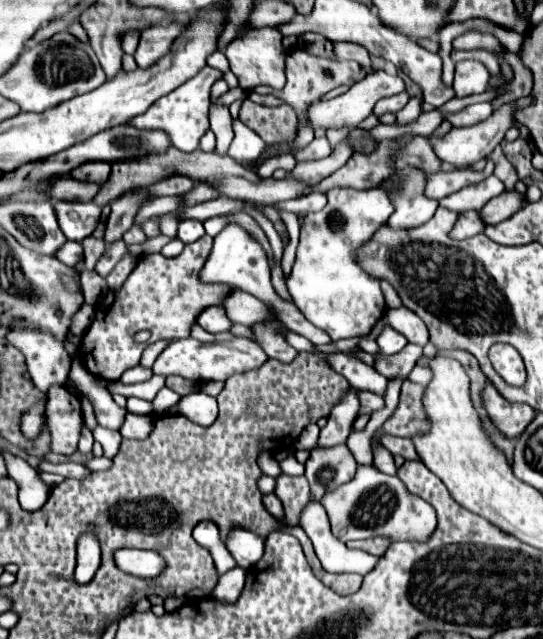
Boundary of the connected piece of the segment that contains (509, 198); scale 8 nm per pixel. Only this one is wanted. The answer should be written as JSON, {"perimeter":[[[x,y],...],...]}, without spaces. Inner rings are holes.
{"perimeter":[[[504,191],[502,195],[490,199],[480,211],[480,219],[484,225],[496,225],[504,219],[508,219],[508,215],[516,213],[518,209],[522,207],[522,201],[520,201],[520,195],[516,191]]]}

